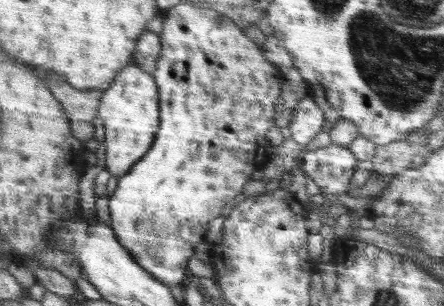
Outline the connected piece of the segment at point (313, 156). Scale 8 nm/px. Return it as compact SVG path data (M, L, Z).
M331 144L317 149L305 149L302 171L313 179L321 192L331 200L350 189L351 177L358 159L348 147Z

